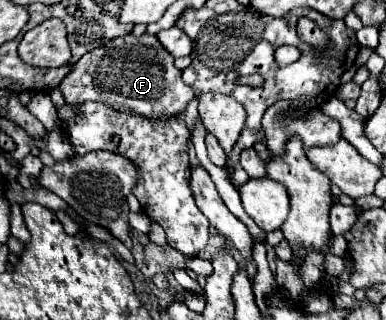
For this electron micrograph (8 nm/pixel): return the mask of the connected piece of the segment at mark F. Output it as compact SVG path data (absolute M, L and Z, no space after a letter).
M148 33L142 37L116 37L108 41L108 45L86 53L78 63L70 65L70 73L60 83L60 91L72 109L80 109L84 101L98 101L116 111L156 119L182 115L196 97L196 91L182 83L182 73L174 67L174 57Z

